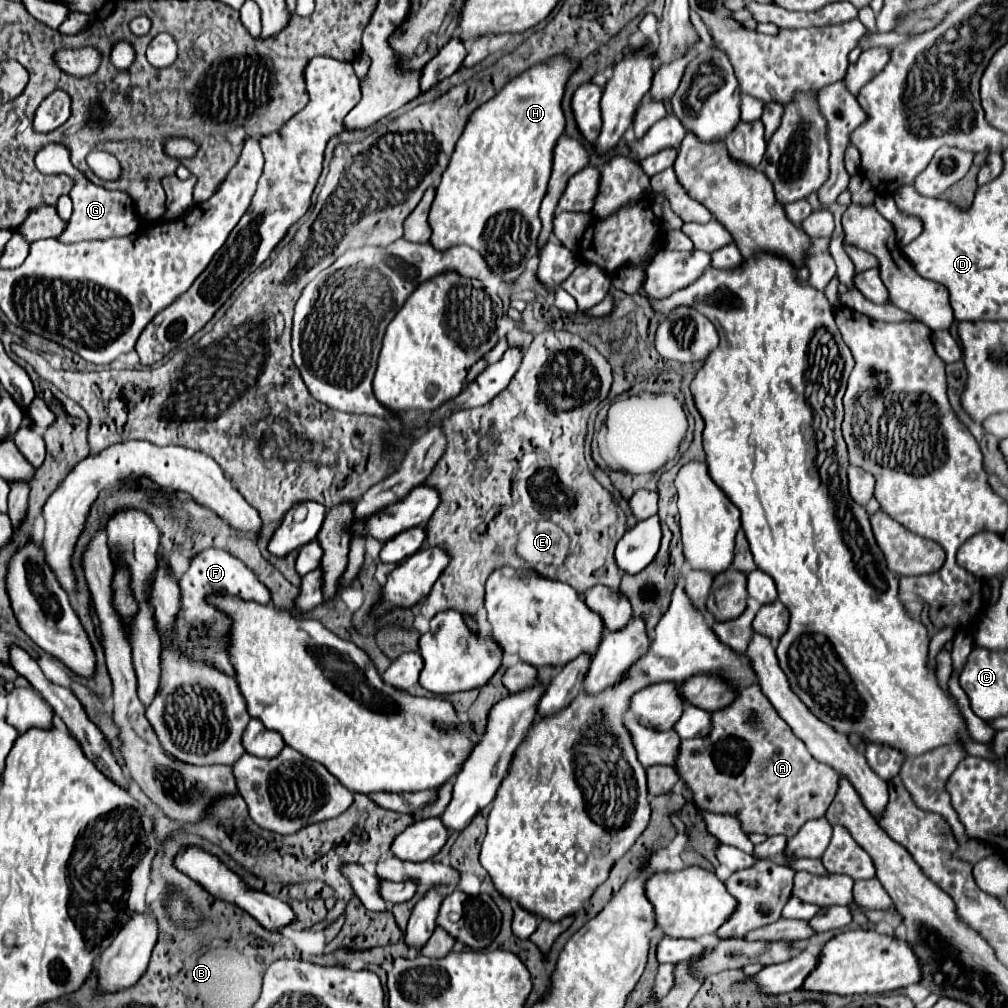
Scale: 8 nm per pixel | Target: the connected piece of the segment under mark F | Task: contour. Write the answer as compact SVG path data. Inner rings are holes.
M209 548L197 554L191 560L191 566L181 576L179 586L183 590L183 610L179 610L179 618L175 618L175 634L163 636L163 644L175 650L185 648L195 658L207 658L207 662L215 662L223 674L231 674L235 678L235 670L231 668L231 658L227 658L227 630L231 630L231 618L207 603L207 596L212 594L235 594L237 598L247 598L253 602L271 602L271 592L255 574L239 562L239 558L229 552Z

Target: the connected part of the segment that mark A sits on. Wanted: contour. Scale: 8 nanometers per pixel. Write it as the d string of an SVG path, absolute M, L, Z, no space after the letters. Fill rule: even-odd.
M757 684L745 688L729 706L711 714L711 732L707 736L681 742L675 770L683 784L693 792L693 800L701 810L739 818L745 834L785 834L787 838L793 838L807 820L827 812L839 780L839 774L831 770L831 766L817 762L803 742L791 734L791 726L779 718ZM751 714L755 714L755 722L749 720Z

